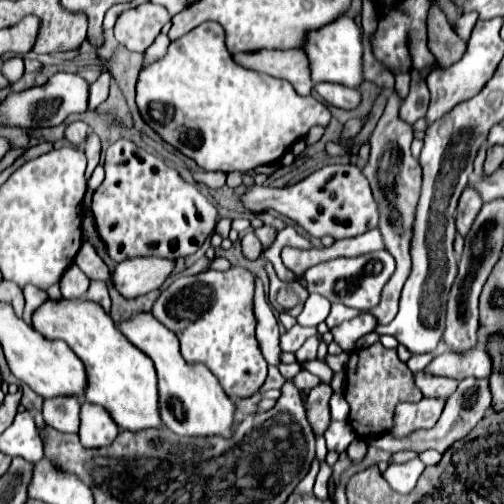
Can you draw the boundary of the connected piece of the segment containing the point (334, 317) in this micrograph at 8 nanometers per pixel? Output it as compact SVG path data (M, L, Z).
M332 304L332 310L330 310L328 318L326 318L326 324L328 324L328 328L334 328L334 326L338 326L340 322L352 320L352 318L358 316L358 314L360 314L360 312L352 310L352 308L344 306L344 304Z

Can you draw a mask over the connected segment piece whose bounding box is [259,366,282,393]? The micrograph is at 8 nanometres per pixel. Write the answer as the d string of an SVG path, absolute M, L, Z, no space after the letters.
M269 366L267 378L259 389L259 392L263 393L271 389L280 389L280 386L282 386L282 376L280 376L280 372L278 372L278 367Z

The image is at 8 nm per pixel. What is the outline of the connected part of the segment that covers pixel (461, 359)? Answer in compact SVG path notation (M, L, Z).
M472 348L472 352L466 354L444 350L430 362L426 372L456 380L464 380L468 376L488 378L488 372L492 372L492 362L488 360L488 352L484 352L484 348Z

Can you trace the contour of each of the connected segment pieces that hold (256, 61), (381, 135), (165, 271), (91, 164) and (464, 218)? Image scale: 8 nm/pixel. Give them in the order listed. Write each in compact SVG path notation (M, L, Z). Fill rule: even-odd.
M260 50L252 54L232 54L240 66L288 80L302 96L310 94L312 80L308 72L308 60L302 50Z
M394 92L388 98L386 104L386 112L382 114L380 120L384 120L382 124L382 132L374 132L372 136L372 152L370 152L370 160L362 166L362 174L368 178L372 192L376 196L376 200L380 202L380 232L384 236L386 242L386 250L394 256L396 260L396 272L394 276L388 280L388 284L382 290L382 300L376 308L370 310L370 314L376 316L376 320L380 324L388 324L392 322L392 318L398 312L398 300L400 300L400 292L402 286L410 274L410 238L412 238L412 220L414 220L414 208L418 202L418 192L420 192L420 182L422 182L422 168L418 164L418 160L412 156L410 152L410 144L412 144L412 128L410 124L402 122L398 118L398 110L400 110L400 98Z
M136 256L132 260L124 260L116 266L114 286L122 296L136 298L150 290L158 290L164 284L164 280L172 274L174 266L174 260L160 258Z
M92 130L88 134L88 138L86 138L84 152L86 152L86 158L88 158L88 168L86 168L86 180L88 180L92 170L98 166L98 160L100 160L100 138Z
M468 186L458 200L458 210L456 210L456 230L458 230L458 234L462 234L462 236L468 234L468 230L470 230L474 218L478 216L480 208L482 208L482 200L480 200L478 192Z

